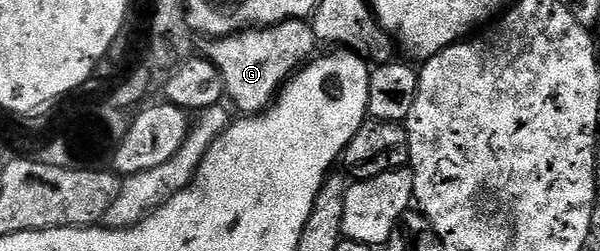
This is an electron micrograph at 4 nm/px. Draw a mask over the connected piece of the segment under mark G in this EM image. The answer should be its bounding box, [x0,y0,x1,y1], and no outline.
[200,19,318,116]

